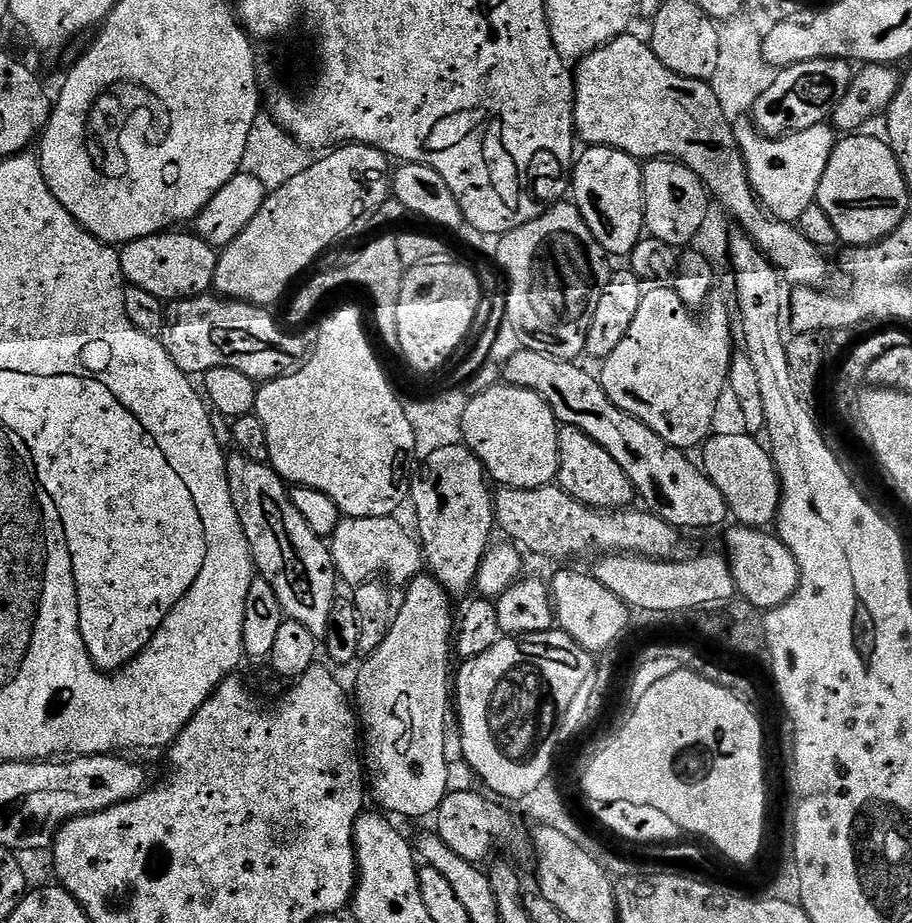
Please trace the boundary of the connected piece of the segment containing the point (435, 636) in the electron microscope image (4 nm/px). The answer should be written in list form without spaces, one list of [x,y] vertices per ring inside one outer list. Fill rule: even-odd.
[[[421,574],[415,576],[411,582],[403,589],[404,601],[399,601],[392,617],[392,625],[378,650],[370,654],[363,661],[364,665],[360,668],[360,673],[356,676],[356,696],[354,692],[354,708],[358,713],[359,723],[362,725],[362,744],[366,749],[366,764],[369,769],[372,768],[376,773],[370,776],[370,796],[381,804],[385,813],[393,817],[405,816],[408,820],[420,820],[423,816],[431,817],[437,810],[444,797],[448,795],[446,776],[447,766],[450,761],[448,754],[448,716],[450,720],[450,673],[453,671],[452,658],[454,652],[450,645],[454,640],[454,616],[452,620],[452,600],[449,589],[445,588],[435,576],[431,574]]]

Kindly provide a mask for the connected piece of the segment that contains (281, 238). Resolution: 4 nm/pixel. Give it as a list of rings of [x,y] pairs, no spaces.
[[[345,144],[337,147],[335,150],[329,151],[327,154],[316,158],[308,170],[302,170],[296,178],[291,178],[284,186],[276,191],[269,191],[264,198],[264,205],[262,210],[258,210],[258,214],[254,214],[254,222],[250,222],[250,226],[246,226],[246,230],[242,230],[242,234],[238,234],[238,238],[234,238],[234,242],[230,242],[219,253],[219,260],[217,268],[214,270],[214,276],[211,287],[215,289],[221,297],[231,298],[241,301],[245,304],[254,304],[257,306],[272,306],[276,299],[283,294],[288,288],[288,283],[299,274],[303,268],[308,268],[332,243],[335,242],[339,236],[344,236],[356,224],[356,219],[365,212],[371,213],[373,210],[379,208],[381,204],[390,196],[390,165],[389,157],[385,156],[383,152],[379,152],[377,148],[371,148],[365,144]]]

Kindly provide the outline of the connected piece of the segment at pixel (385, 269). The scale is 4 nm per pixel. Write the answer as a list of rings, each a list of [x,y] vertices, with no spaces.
[[[380,236],[372,240],[345,268],[336,268],[333,272],[324,272],[316,276],[296,297],[292,300],[292,309],[288,316],[294,323],[300,324],[320,303],[324,300],[327,292],[340,288],[343,284],[353,284],[356,288],[365,288],[372,295],[372,304],[376,307],[376,328],[384,339],[384,344],[393,350],[399,349],[398,342],[398,298],[402,290],[404,273],[406,269],[402,266],[402,258],[398,258],[398,242],[396,236]]]

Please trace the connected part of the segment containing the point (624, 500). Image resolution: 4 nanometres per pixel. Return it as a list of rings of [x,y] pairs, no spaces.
[[[569,424],[563,425],[558,434],[558,454],[560,455],[560,470],[558,473],[558,486],[566,490],[578,502],[591,508],[606,508],[615,510],[626,508],[633,503],[634,489],[626,470],[594,442],[582,430]]]

